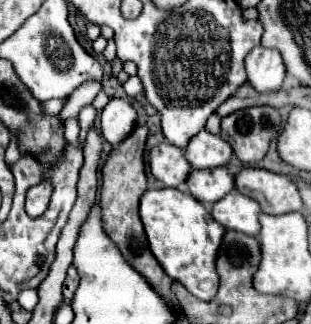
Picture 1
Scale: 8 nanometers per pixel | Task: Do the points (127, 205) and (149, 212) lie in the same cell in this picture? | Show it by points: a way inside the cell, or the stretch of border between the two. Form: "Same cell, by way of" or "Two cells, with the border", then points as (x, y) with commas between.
Two cells, with the border (147, 189), (140, 199), (140, 219), (144, 224), (150, 251), (173, 281)

